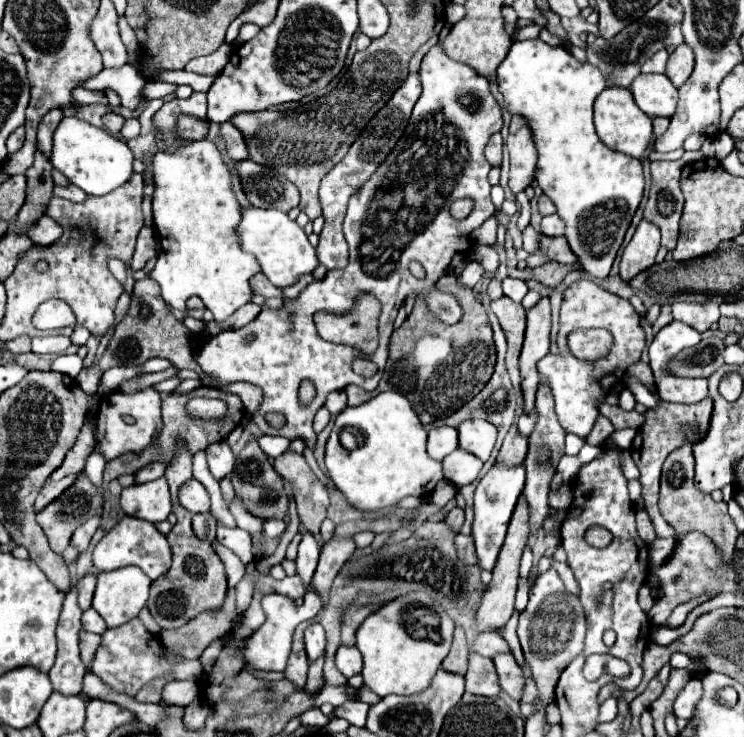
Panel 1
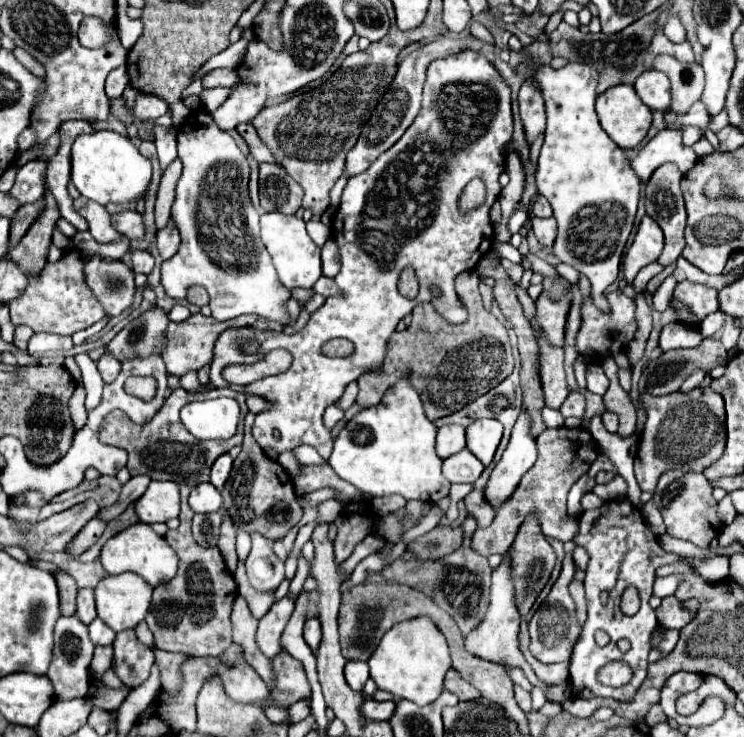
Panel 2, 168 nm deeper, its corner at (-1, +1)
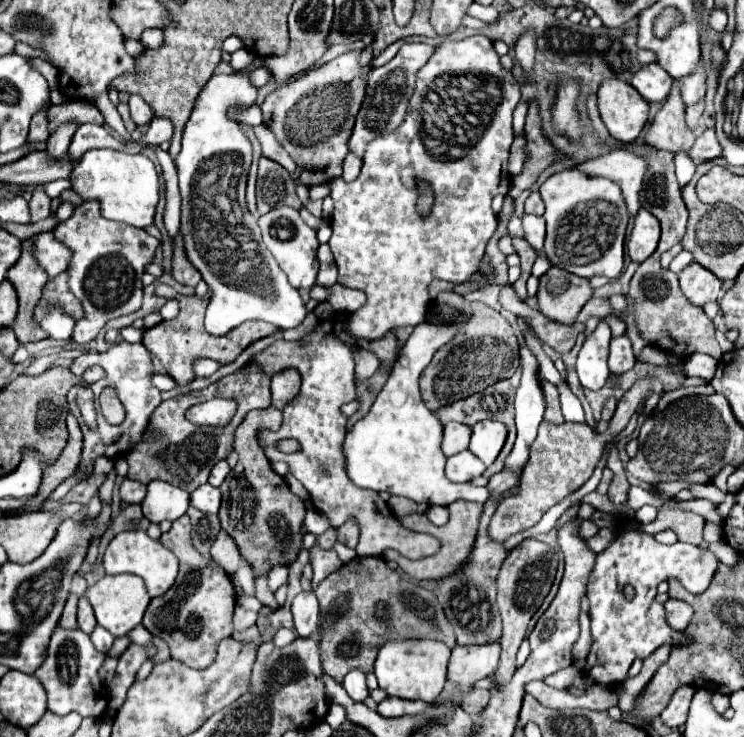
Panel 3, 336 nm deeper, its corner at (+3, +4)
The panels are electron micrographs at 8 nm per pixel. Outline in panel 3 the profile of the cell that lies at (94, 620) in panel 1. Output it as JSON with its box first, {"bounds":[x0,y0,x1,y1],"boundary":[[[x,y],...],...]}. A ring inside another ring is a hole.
{"bounds":[90,626,114,652],"boundary":[[[96,626],[94,632],[90,634],[90,640],[92,640],[92,644],[96,646],[98,652],[108,652],[110,646],[112,646],[112,642],[114,642],[114,636],[106,628]]]}

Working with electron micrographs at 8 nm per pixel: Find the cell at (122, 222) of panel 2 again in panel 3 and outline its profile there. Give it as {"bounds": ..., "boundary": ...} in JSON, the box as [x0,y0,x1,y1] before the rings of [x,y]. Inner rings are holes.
{"bounds":[54,202,160,344],"boundary":[[[94,202],[80,204],[68,220],[56,226],[54,236],[72,250],[68,268],[70,290],[84,304],[86,312],[84,320],[76,324],[72,340],[76,344],[86,344],[98,336],[108,320],[136,312],[142,306],[140,276],[144,272],[144,266],[152,262],[154,250],[160,242],[154,236],[146,234],[142,228],[106,220],[100,214],[98,204]]]}

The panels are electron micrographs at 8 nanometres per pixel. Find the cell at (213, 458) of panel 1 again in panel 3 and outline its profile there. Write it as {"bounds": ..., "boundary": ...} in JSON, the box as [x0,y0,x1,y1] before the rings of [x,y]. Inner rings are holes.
{"bounds":[210,460,230,486],"boundary":[[[220,460],[214,468],[212,468],[212,472],[210,472],[210,484],[212,486],[220,486],[222,482],[224,482],[224,478],[226,478],[226,474],[230,472],[230,466],[228,466],[228,462],[226,460]]]}

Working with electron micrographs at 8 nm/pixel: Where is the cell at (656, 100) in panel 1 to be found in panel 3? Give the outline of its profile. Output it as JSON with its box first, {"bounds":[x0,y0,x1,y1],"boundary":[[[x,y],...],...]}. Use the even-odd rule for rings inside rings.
{"bounds":[630,64,672,102],"boundary":[[[648,64],[632,76],[630,84],[646,102],[664,102],[672,86],[672,76],[660,64]]]}

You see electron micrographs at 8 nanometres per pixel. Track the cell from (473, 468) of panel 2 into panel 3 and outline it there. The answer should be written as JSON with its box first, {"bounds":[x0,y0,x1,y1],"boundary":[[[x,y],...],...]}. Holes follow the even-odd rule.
{"bounds":[446,450,486,482],"boundary":[[[470,450],[458,452],[458,454],[450,456],[446,462],[446,476],[452,482],[468,482],[468,480],[480,476],[484,470],[486,470],[484,462],[478,460]]]}

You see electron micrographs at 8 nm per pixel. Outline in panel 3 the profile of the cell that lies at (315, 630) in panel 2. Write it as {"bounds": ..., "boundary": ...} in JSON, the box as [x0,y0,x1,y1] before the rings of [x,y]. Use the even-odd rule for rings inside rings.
{"bounds":[292,592,318,638],"boundary":[[[300,592],[292,602],[296,634],[302,638],[312,636],[318,630],[318,600],[314,592]]]}

